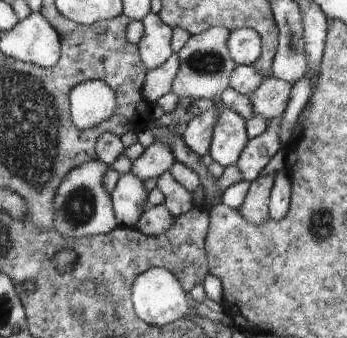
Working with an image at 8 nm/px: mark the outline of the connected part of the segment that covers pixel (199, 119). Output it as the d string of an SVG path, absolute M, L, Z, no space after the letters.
M214 105L182 127L182 139L197 156L209 154L215 122L217 122L217 108Z

